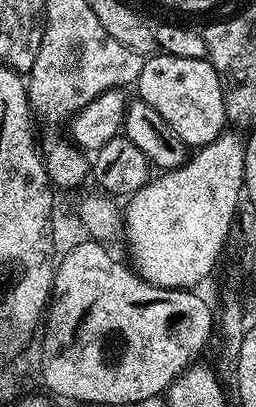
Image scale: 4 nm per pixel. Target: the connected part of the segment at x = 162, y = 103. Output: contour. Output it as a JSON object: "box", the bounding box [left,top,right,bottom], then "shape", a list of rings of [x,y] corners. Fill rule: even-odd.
{"box":[136,53,227,147],"shape":[[[155,53],[143,61],[136,86],[142,93],[139,94],[141,101],[160,112],[160,116],[164,116],[164,120],[187,147],[207,146],[227,129],[224,82],[218,70],[206,58],[184,60],[184,56]]]}

